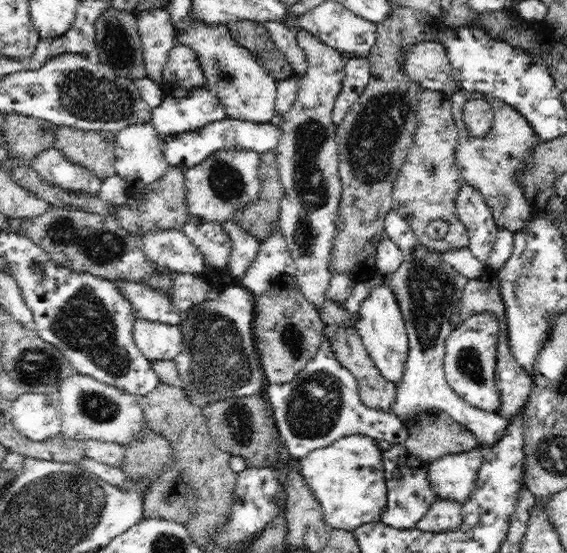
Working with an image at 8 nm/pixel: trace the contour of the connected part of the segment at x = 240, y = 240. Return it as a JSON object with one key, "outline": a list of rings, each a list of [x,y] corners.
{"outline":[[[233,220],[222,222],[222,227],[232,240],[230,258],[226,269],[237,281],[249,268],[249,265],[257,257],[261,243],[256,237],[249,235],[237,222]]]}

